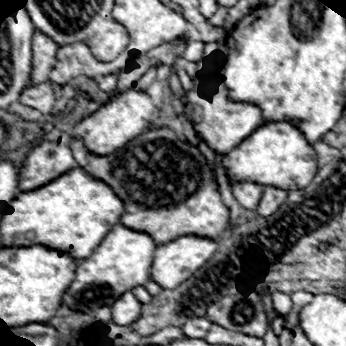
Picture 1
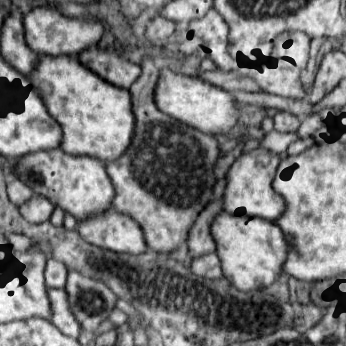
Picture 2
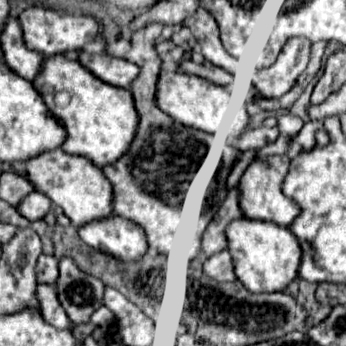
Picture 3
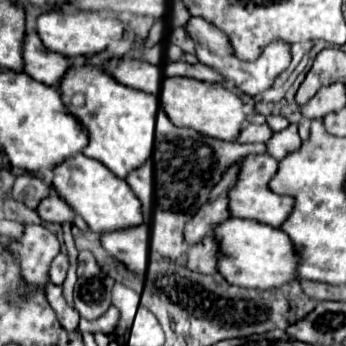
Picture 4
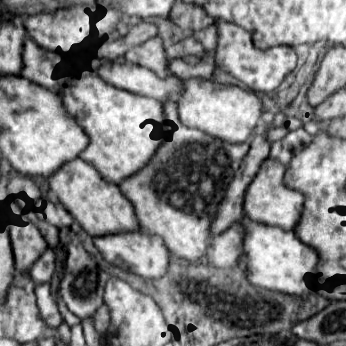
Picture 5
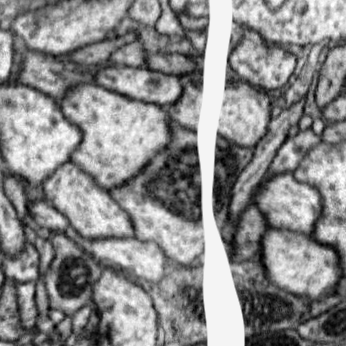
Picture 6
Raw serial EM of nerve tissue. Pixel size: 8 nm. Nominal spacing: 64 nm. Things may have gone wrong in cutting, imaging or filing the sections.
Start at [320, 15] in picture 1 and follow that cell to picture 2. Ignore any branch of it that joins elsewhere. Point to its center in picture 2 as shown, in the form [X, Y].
[331, 222]

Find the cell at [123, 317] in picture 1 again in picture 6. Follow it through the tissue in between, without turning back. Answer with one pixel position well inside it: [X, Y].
[46, 215]

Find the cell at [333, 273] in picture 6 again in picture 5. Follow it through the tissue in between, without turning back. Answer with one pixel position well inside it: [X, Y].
[273, 260]

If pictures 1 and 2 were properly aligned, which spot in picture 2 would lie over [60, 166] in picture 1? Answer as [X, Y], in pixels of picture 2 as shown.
[117, 75]

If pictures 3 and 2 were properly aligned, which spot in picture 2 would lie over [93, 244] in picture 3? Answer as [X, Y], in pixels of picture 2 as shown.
[100, 247]

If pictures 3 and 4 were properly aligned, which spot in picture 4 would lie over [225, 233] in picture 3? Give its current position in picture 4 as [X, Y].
[201, 229]

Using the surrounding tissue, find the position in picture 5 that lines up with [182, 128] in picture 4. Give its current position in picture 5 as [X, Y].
[188, 128]

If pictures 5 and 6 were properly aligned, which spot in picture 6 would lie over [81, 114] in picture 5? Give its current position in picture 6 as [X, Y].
[68, 115]

